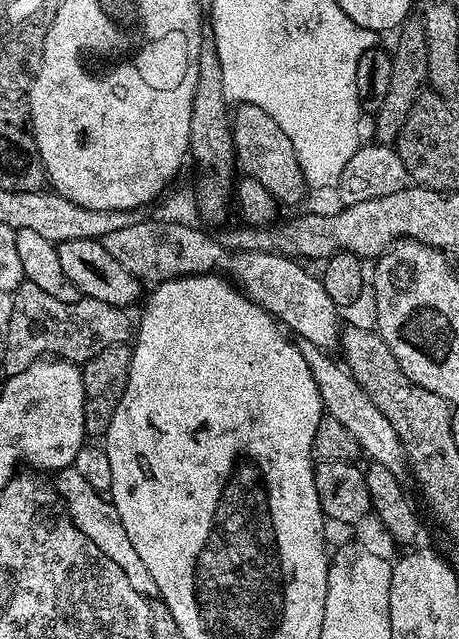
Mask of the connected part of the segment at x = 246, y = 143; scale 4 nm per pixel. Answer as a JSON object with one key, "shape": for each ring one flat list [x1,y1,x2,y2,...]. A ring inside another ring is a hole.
{"shape":[[238,104,231,113,231,128,235,161,239,169,241,164,240,172,244,176,263,183,263,187,267,187,267,191,271,191,271,195,282,206,293,205,304,199,307,186,295,147,291,147,291,139,287,139,279,123,275,123,267,111,257,105]]}

